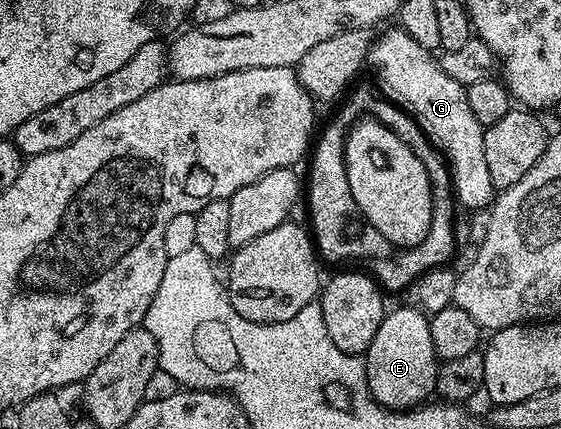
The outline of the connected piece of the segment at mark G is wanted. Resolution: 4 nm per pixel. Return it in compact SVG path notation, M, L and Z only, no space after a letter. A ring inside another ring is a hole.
M394 28L394 30L382 29L381 35L372 39L369 47L368 65L377 69L381 82L394 94L396 101L409 112L414 120L421 126L423 132L434 146L444 155L449 164L449 176L453 180L453 193L456 201L466 206L469 212L486 209L494 201L495 191L491 184L491 175L487 169L487 160L483 153L483 136L485 127L475 120L471 107L467 104L467 92L462 83L457 83L439 63L433 59L434 55L419 40L415 40L406 30Z

